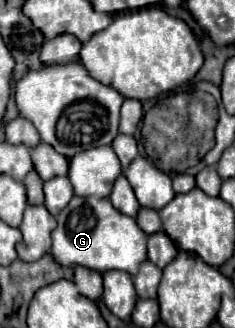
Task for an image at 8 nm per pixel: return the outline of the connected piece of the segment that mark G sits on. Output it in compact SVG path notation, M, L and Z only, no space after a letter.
M72 197L72 201L68 203L68 207L60 211L60 215L56 217L56 221L58 221L58 227L52 233L50 255L52 255L52 259L60 267L82 265L82 267L88 267L88 269L98 271L98 273L106 273L106 271L116 269L116 271L124 271L124 273L136 275L140 263L146 259L146 241L148 241L148 235L140 233L140 227L136 225L136 221L132 217L124 217L122 213L116 213L114 205L108 199Z

